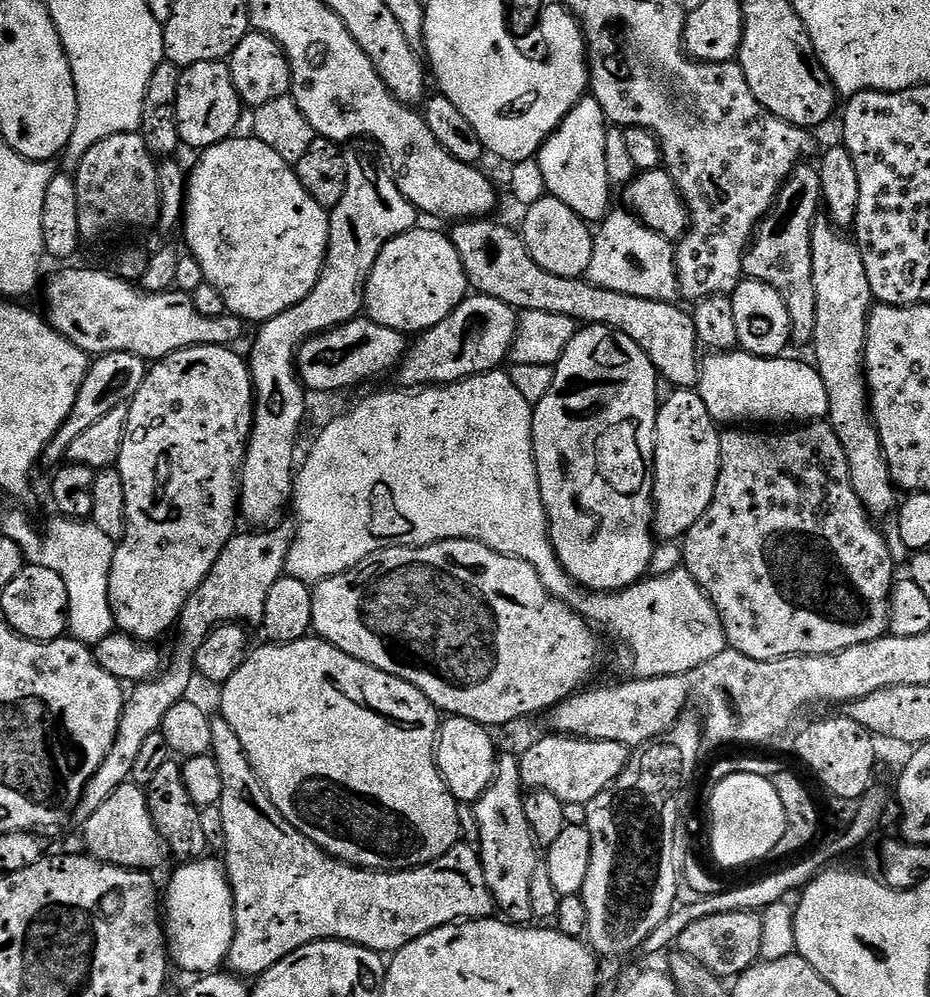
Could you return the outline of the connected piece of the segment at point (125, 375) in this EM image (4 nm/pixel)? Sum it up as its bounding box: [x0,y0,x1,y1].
[42,352,149,466]

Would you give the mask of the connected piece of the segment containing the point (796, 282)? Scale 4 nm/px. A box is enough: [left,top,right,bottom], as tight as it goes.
[744,162,821,346]

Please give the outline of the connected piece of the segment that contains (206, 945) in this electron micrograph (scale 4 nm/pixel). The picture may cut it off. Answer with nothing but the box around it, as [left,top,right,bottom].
[162,858,236,974]

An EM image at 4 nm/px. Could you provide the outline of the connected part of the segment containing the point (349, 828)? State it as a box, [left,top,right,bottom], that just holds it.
[219,638,462,872]

